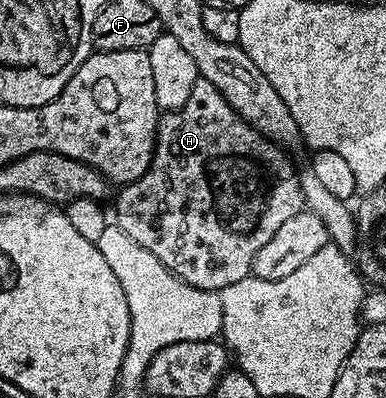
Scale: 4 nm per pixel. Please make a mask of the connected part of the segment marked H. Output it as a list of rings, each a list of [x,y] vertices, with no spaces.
[[[197,78],[194,82],[194,90],[190,90],[190,98],[186,98],[186,106],[177,108],[175,112],[164,112],[159,117],[156,126],[156,149],[150,166],[146,174],[142,174],[142,178],[123,185],[117,191],[120,193],[116,196],[114,223],[122,230],[126,230],[126,234],[130,234],[130,238],[134,238],[138,246],[146,246],[146,250],[150,250],[150,254],[154,254],[154,258],[158,258],[158,262],[162,262],[162,266],[169,268],[182,282],[202,290],[219,292],[221,288],[230,286],[234,282],[242,282],[247,278],[252,270],[254,254],[258,254],[258,250],[262,250],[262,246],[266,246],[266,242],[274,238],[275,232],[289,218],[294,218],[294,214],[305,211],[300,174],[297,165],[292,165],[291,159],[293,160],[293,157],[285,149],[280,148],[274,141],[266,139],[262,133],[248,125],[233,110],[230,102],[226,102],[226,98],[222,98],[222,94],[218,94],[218,90],[210,86],[210,82]]]

